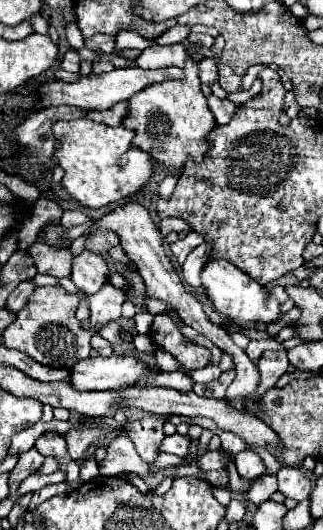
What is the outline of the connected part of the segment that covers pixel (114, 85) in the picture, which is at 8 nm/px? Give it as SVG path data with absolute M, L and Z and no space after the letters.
M129 67L129 69L113 69L111 73L103 75L87 75L81 77L75 83L63 83L63 81L49 81L39 87L41 93L41 103L39 107L51 107L51 105L71 105L79 109L109 109L119 101L131 99L135 93L143 91L147 85L169 81L169 79L183 79L183 69L179 67L167 67L167 69L155 69L155 71L145 71L139 67Z

